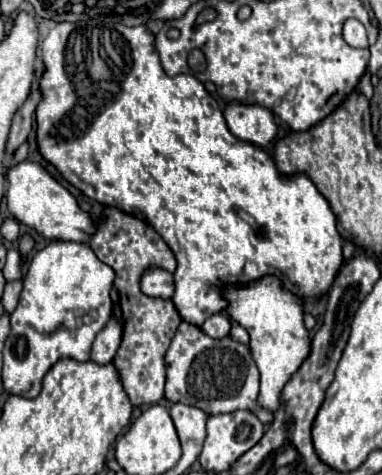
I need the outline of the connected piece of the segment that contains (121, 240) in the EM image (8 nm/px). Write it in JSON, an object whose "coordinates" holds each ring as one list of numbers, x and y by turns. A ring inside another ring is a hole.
{"coordinates":[[108,206,104,210,102,220,96,224,96,232,90,238,90,248,104,264,108,264,116,272,114,286,120,292,120,310,124,316,124,336,122,336,122,344,116,352,114,364,118,368,124,390,130,396,134,406,158,404,164,398,164,384,166,384,164,356,168,352,168,346,170,346,182,318,176,312,176,306,172,300,150,298,150,296,142,294,140,278,148,268,154,268,154,266,164,268,164,270,176,270,176,256,148,222,144,222,132,214,126,214,118,208,112,208,112,206]]}

